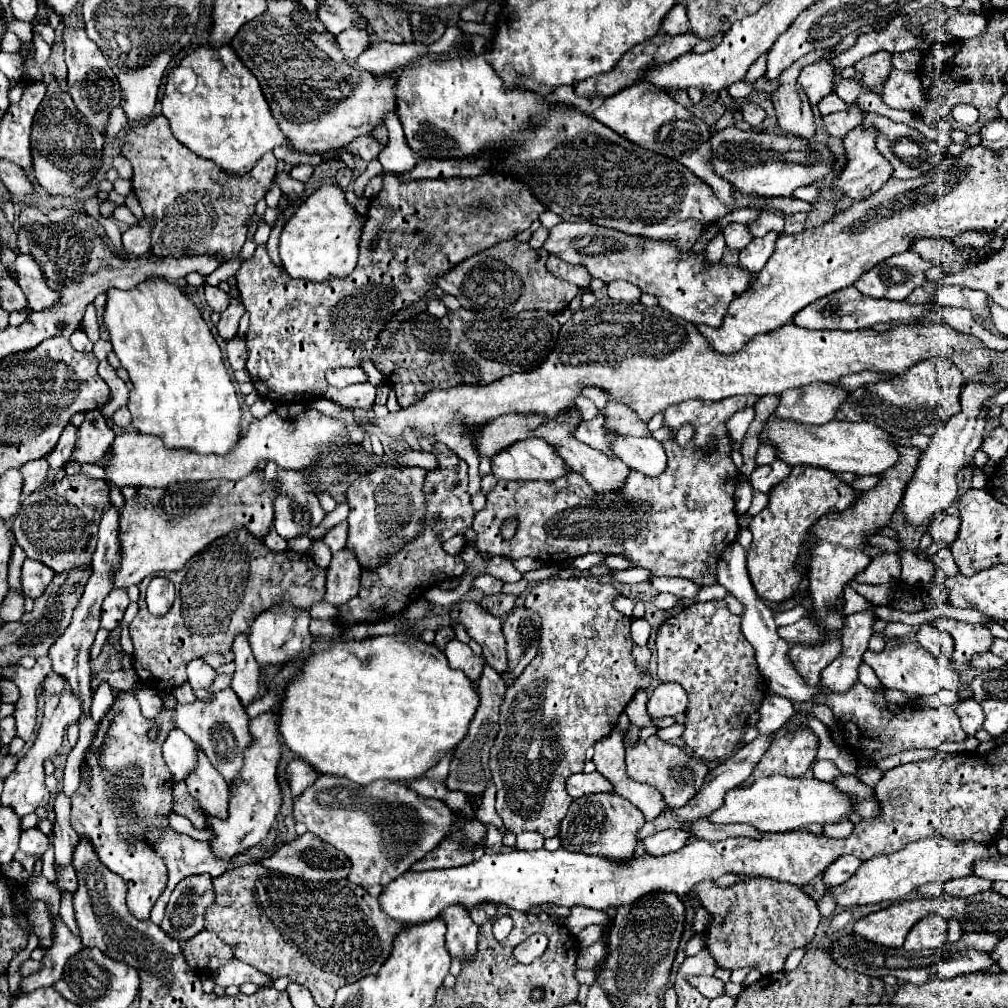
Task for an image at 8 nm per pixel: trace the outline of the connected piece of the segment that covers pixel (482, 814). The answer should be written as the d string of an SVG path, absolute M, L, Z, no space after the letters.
M492 780L488 785L488 789L485 791L482 799L482 805L476 812L478 819L484 823L490 823L495 825L504 835L506 828L495 810L496 801L496 787Z

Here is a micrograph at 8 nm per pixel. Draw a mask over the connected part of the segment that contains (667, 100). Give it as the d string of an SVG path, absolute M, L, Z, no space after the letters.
M634 83L614 95L610 95L594 113L594 119L598 119L600 123L608 125L612 131L616 131L618 135L626 137L628 141L662 153L670 159L680 161L682 165L686 165L696 177L700 177L702 181L706 181L714 193L718 195L718 199L726 205L730 205L732 209L736 209L736 201L732 199L730 193L730 183L722 181L722 177L718 177L714 173L714 169L710 169L710 161L712 161L712 153L710 153L710 127L698 119L696 115L692 115L688 109L684 109L682 105L678 105L668 93L662 93L658 89L654 89L650 83L646 85L642 83Z

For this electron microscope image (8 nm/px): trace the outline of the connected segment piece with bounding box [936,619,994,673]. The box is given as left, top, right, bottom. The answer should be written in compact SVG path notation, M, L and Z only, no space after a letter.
M940 619L936 623L938 627L946 629L954 639L954 655L952 655L952 669L958 673L968 671L972 665L972 657L980 651L988 651L994 637L992 633L982 625L972 625L964 621L954 619Z

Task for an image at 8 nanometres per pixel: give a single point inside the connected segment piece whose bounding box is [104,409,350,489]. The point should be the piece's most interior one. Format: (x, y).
(138, 460)

